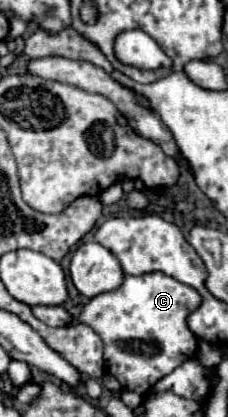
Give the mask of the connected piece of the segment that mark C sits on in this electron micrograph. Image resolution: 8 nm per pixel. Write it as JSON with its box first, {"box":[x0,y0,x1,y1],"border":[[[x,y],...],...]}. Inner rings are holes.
{"box":[80,273,200,395],"border":[[[144,273],[144,275],[126,275],[122,285],[114,291],[106,291],[96,295],[94,299],[90,299],[82,313],[80,313],[80,323],[90,325],[104,341],[104,365],[106,371],[110,375],[114,375],[120,385],[128,391],[134,391],[138,395],[146,395],[150,391],[150,387],[154,387],[154,383],[158,383],[158,379],[170,375],[170,371],[174,371],[178,365],[182,365],[184,361],[188,361],[198,345],[198,339],[192,335],[192,331],[186,325],[186,317],[188,313],[200,305],[200,295],[184,285],[178,283],[176,279],[164,275],[164,273]]]}

